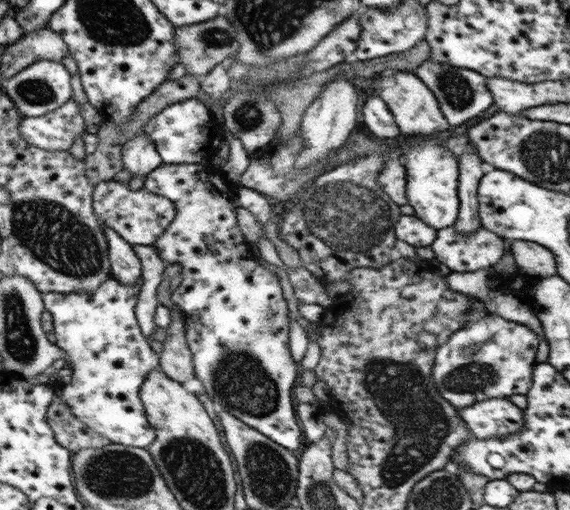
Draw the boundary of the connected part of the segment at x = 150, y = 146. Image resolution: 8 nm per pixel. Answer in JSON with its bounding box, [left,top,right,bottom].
[122,135,163,176]

